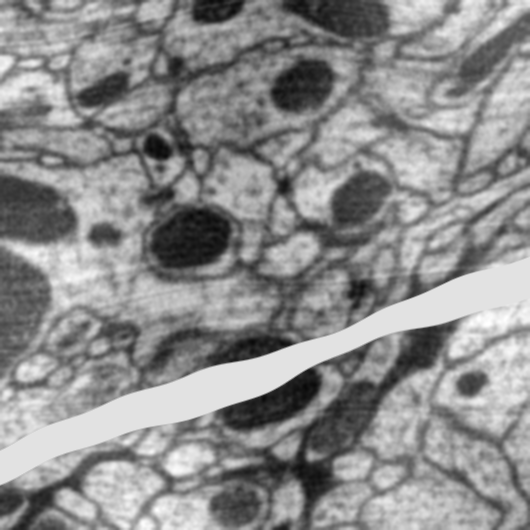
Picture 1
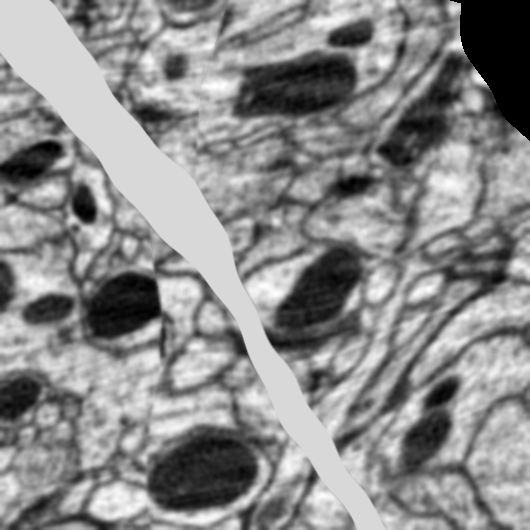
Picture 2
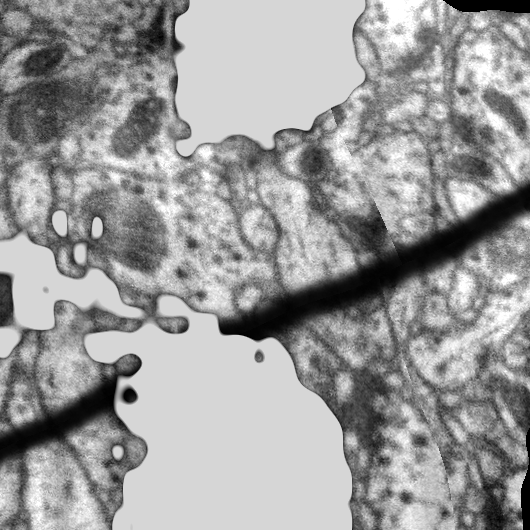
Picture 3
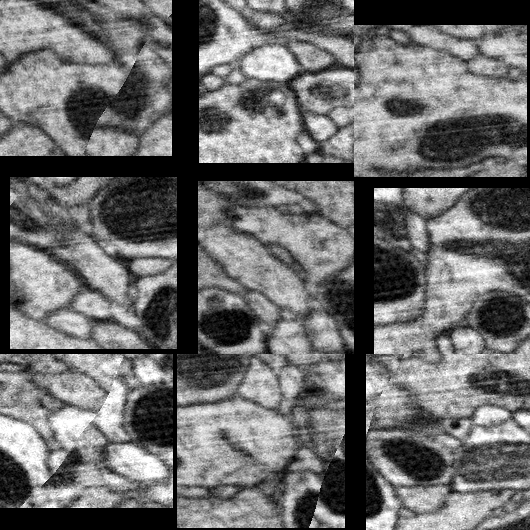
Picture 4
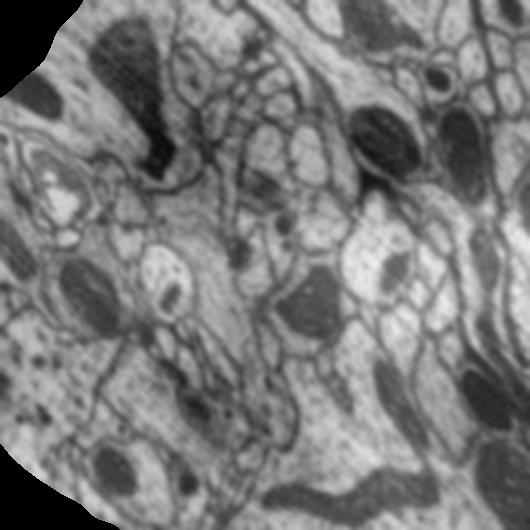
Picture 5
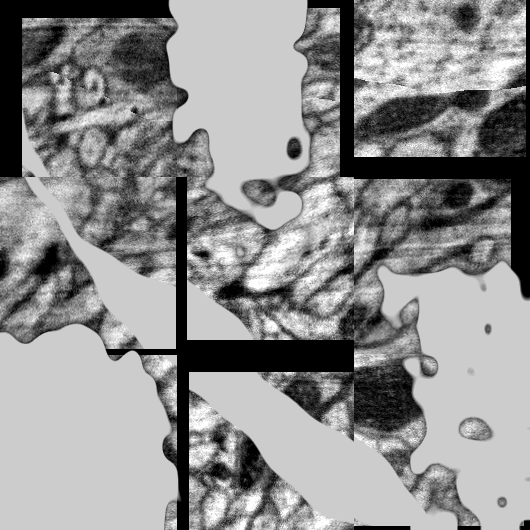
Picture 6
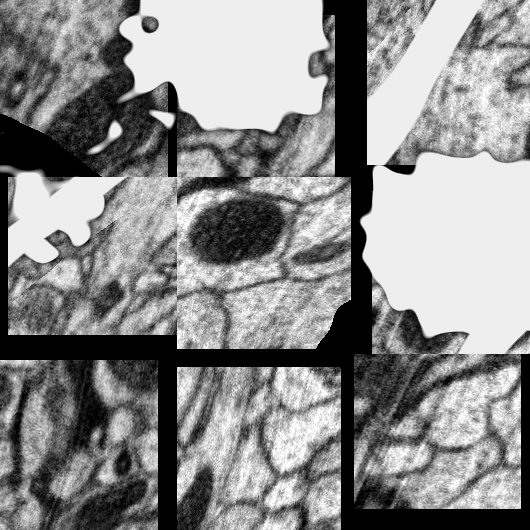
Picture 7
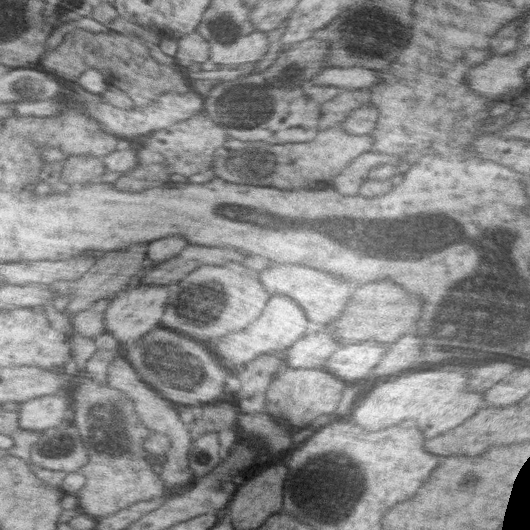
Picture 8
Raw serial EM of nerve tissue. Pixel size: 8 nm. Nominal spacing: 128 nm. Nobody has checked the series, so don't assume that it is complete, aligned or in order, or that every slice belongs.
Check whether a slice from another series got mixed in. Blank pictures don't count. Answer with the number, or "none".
3

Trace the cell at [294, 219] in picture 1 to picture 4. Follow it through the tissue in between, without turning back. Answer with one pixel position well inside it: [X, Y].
[88, 442]

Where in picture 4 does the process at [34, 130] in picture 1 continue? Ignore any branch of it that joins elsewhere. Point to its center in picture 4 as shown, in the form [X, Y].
[431, 194]

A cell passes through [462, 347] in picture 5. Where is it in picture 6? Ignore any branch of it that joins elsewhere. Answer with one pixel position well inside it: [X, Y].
[395, 225]

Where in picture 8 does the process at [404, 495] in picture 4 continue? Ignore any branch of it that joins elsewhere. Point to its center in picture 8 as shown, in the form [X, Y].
[86, 169]

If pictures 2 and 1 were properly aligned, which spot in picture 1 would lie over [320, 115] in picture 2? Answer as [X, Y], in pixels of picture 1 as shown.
[354, 38]

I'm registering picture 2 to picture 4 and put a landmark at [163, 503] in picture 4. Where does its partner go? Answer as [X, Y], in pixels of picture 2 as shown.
[160, 439]

